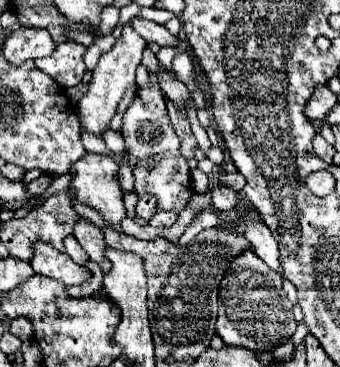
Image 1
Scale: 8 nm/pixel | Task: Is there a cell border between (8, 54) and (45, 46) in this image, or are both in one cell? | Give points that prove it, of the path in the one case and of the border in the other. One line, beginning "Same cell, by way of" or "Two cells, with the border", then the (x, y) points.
Same cell, by way of (9, 56), (32, 52)

